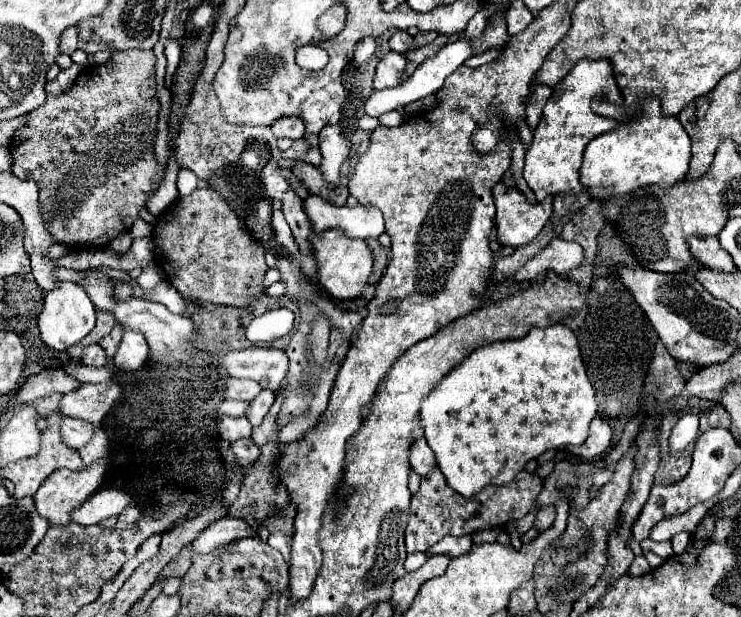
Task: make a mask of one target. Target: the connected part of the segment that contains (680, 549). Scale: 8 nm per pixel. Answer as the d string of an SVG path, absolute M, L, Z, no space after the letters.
M680 532L672 538L672 546L674 546L674 554L684 554L686 546L690 542L690 534L688 532Z

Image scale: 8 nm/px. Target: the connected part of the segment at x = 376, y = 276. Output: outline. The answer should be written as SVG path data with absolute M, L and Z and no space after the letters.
M370 240L368 242L370 250L372 250L372 256L374 256L374 268L372 268L372 274L370 274L370 282L368 284L376 284L380 278L382 278L382 272L390 260L390 254L378 244L378 240Z

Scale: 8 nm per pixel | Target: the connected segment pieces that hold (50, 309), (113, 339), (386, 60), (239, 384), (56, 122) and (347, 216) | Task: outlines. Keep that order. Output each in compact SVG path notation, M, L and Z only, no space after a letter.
M58 282L54 290L50 290L44 298L44 308L38 316L40 338L54 350L66 350L80 342L96 324L96 310L90 302L86 290L74 282Z
M114 326L114 328L112 328L112 332L110 332L108 336L104 336L104 338L102 338L100 346L106 350L106 354L108 354L110 358L114 356L114 352L116 352L116 348L118 348L120 340L122 340L122 334L124 334L124 330L122 330L120 326Z
M388 52L376 66L376 76L374 76L374 88L384 90L384 88L394 88L400 84L402 74L406 68L406 58L398 52Z
M230 378L226 384L226 398L230 400L252 400L254 396L260 394L260 386L254 380L238 380L238 378Z
M152 50L116 52L106 64L84 68L78 74L78 78L74 80L76 84L70 86L70 90L60 92L60 94L48 94L46 102L40 108L26 114L26 122L22 126L18 126L18 130L14 132L14 138L10 142L10 152L12 152L12 158L14 158L12 174L20 176L20 178L34 180L38 184L40 214L42 214L42 220L46 222L46 230L50 230L56 244L66 244L72 250L104 248L104 246L108 246L108 242L114 236L118 236L120 232L128 232L132 228L134 220L140 216L140 210L144 208L144 202L146 202L146 192L150 192L154 176L158 174L156 158L152 154L152 140L156 138L156 124L158 124L158 110L160 110L160 102L158 102L158 94L156 94L156 82L154 82L154 64L156 64L156 58L154 58Z
M308 196L304 200L304 210L316 234L330 228L338 228L346 234L346 238L370 240L370 238L378 238L384 232L382 212L376 208L334 206L318 196Z

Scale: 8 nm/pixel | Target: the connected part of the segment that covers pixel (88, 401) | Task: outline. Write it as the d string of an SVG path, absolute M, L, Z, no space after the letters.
M114 380L100 384L80 384L80 388L62 396L60 412L64 416L80 418L98 426L118 400L120 392L120 384Z

